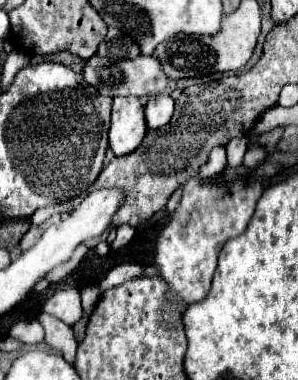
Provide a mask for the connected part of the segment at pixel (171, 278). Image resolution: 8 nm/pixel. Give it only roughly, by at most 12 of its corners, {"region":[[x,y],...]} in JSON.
{"region":[[279,165],[185,183],[155,265],[171,295],[207,295],[223,243],[245,231]]}

